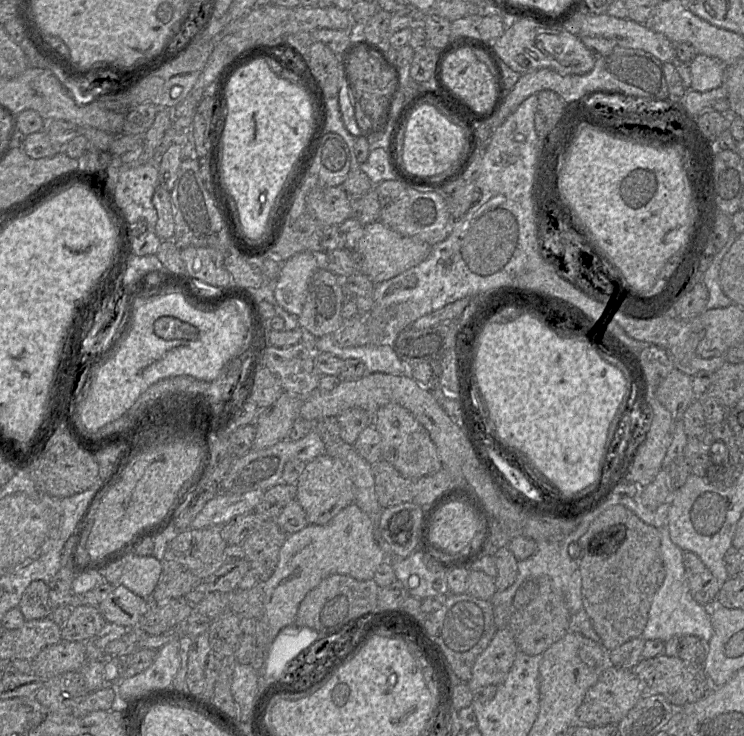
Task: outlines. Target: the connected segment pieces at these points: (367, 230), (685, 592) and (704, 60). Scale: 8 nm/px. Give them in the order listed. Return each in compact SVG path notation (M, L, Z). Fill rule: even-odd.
M377 220L364 226L364 233L354 249L360 257L360 272L374 284L389 280L425 260L431 245L417 238L402 235Z
M667 525L662 526L659 530L662 565L666 571L666 577L653 597L648 621L641 637L644 640L667 641L675 635L695 635L708 642L713 634L710 609L692 597L683 563L683 550L672 542Z
M697 54L689 67L693 90L706 92L718 88L724 83L724 64L715 58Z

